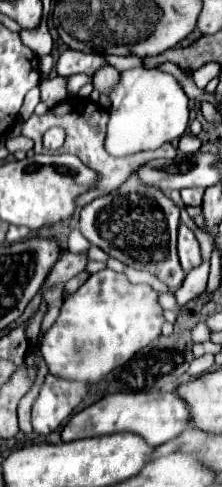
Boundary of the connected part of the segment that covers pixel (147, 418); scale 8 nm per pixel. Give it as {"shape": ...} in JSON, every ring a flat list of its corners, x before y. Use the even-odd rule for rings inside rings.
{"shape":[[112,393,96,401,94,405,76,413,62,429,62,441,76,441,84,437,110,435,120,431,130,431,140,435,150,447,158,447,174,437,178,437,190,421,188,407,176,393]]}

